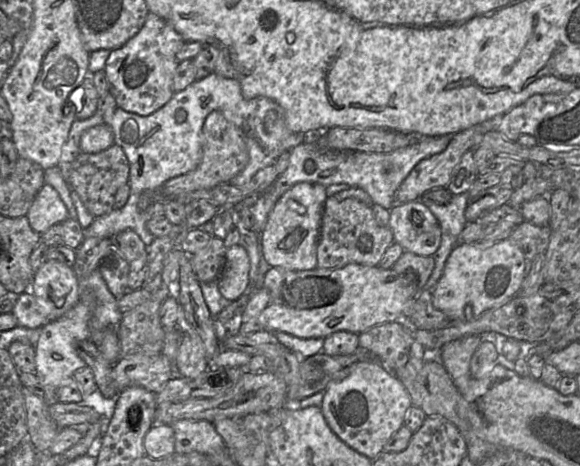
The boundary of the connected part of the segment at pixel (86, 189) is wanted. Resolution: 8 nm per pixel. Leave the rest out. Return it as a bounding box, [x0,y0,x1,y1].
[69,144,130,216]

